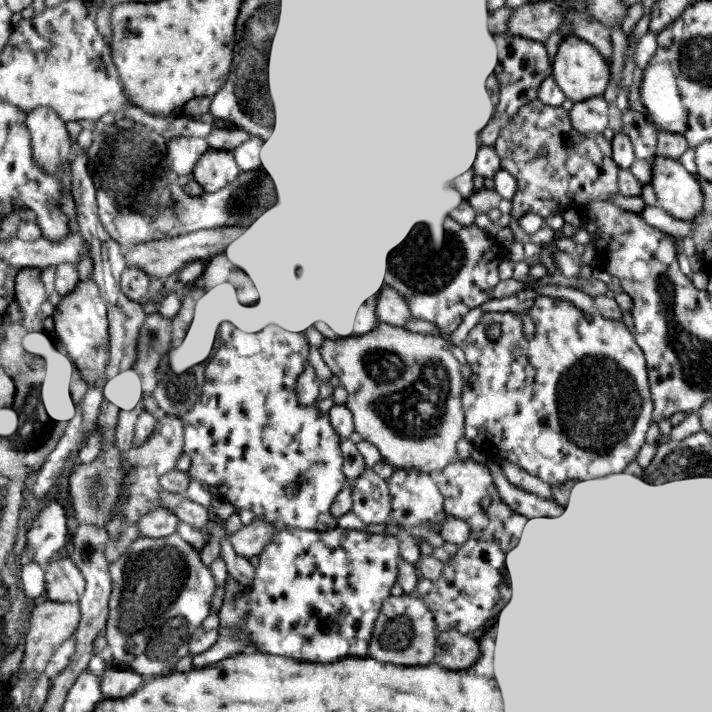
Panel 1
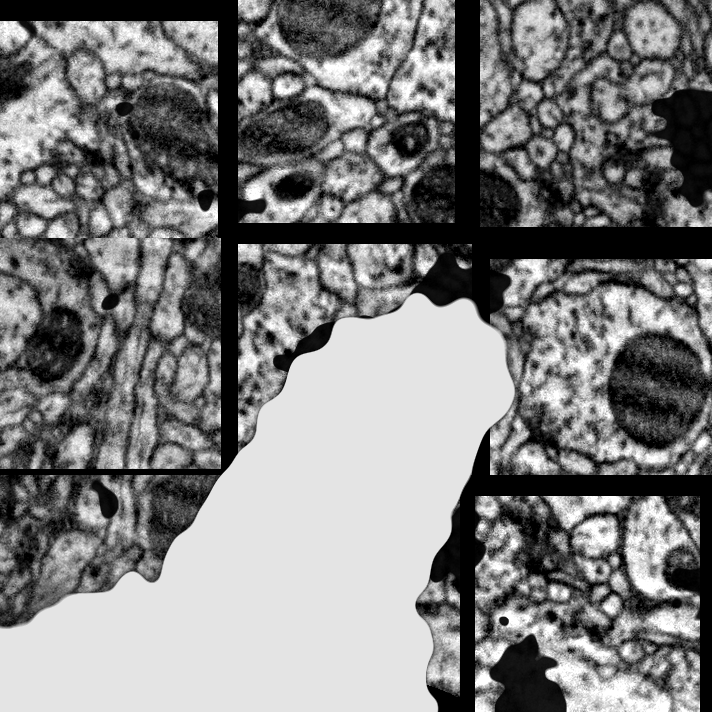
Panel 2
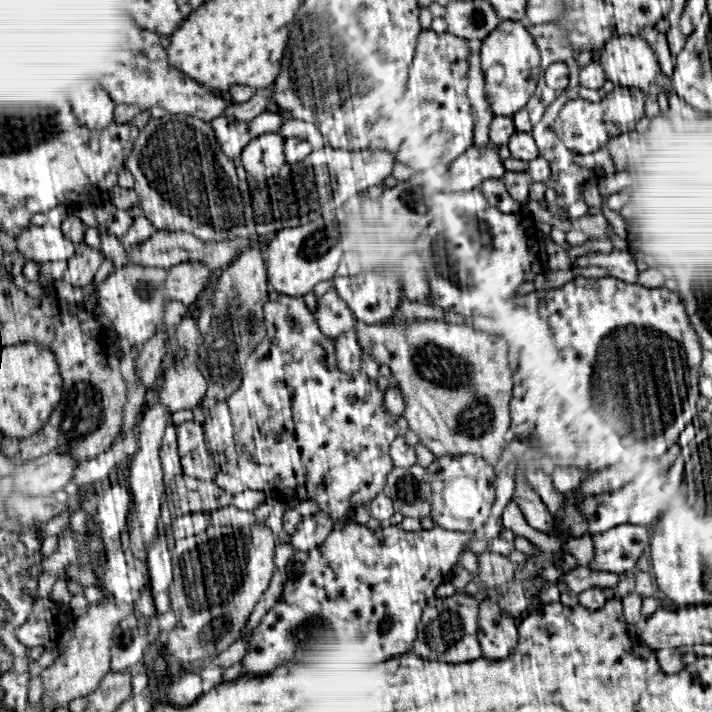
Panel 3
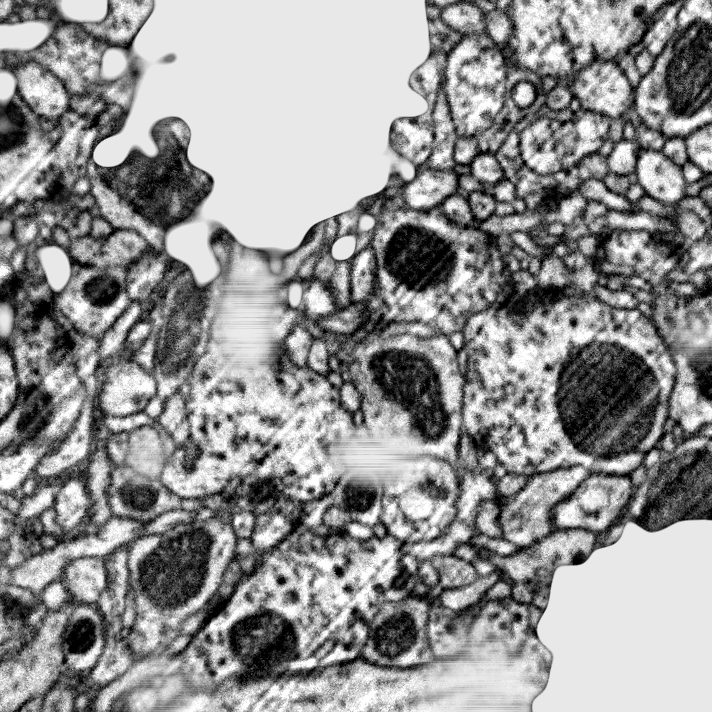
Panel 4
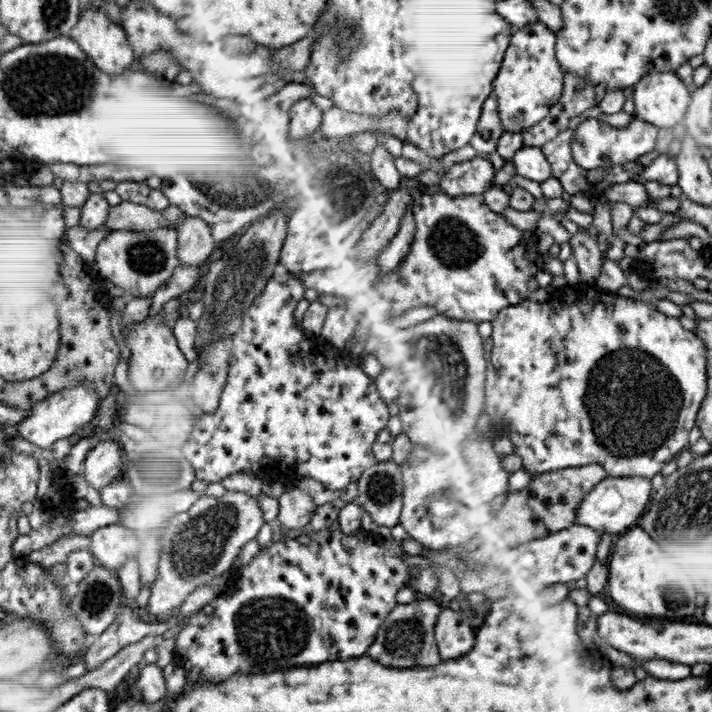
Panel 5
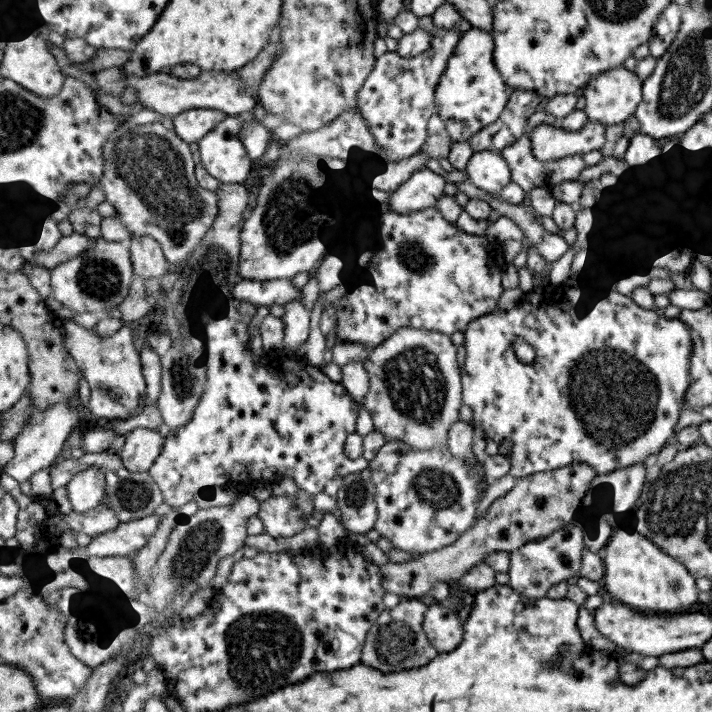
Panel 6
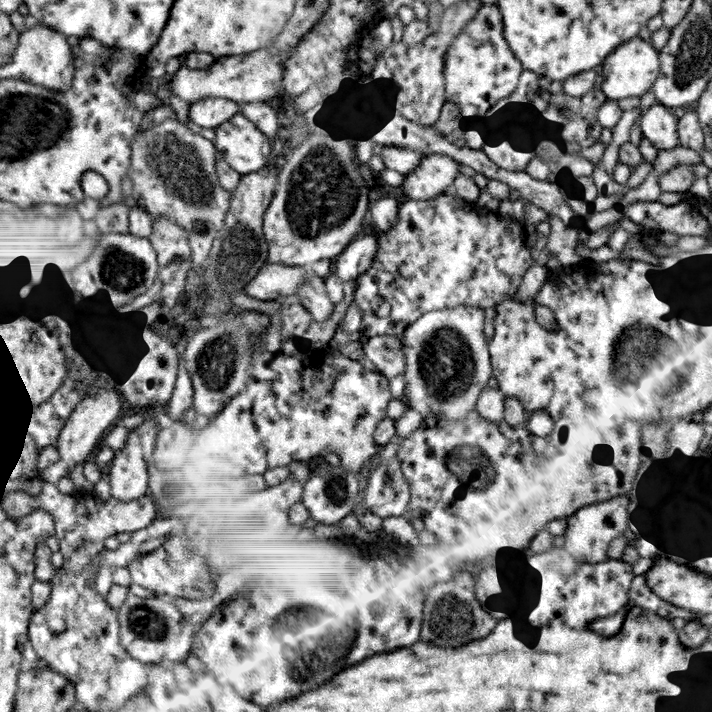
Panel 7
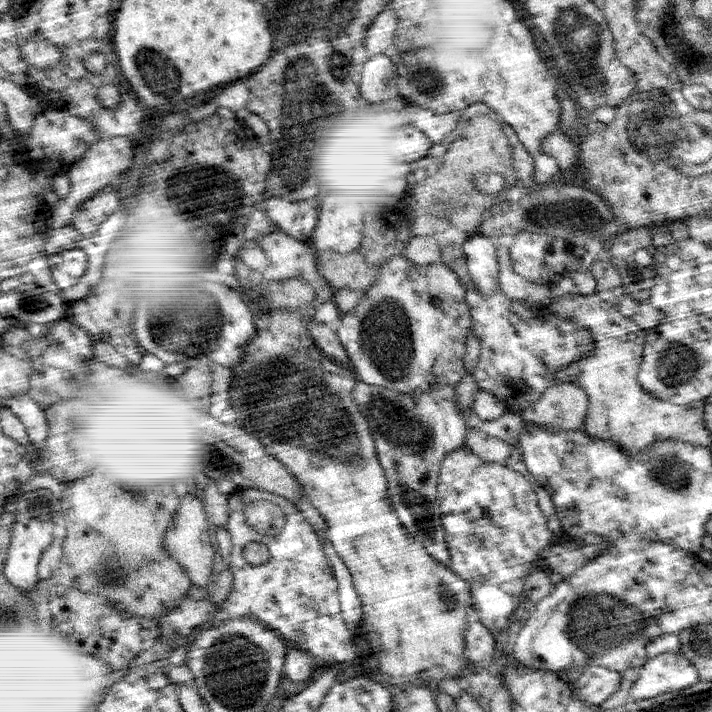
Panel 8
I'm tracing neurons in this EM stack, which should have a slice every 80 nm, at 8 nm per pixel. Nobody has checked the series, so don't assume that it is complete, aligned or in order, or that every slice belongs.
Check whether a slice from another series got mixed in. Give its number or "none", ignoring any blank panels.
8

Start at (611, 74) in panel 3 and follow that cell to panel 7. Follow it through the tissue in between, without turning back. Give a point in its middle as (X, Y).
(633, 70)

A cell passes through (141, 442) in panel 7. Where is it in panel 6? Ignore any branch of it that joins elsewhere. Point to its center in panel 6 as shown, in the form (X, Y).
(88, 489)

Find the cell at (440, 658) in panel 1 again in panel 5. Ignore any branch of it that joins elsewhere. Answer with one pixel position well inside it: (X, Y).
(456, 636)

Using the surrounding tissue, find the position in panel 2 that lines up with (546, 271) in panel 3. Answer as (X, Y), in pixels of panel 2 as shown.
(573, 272)

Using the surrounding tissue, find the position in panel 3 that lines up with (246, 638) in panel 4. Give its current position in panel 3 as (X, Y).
(295, 635)

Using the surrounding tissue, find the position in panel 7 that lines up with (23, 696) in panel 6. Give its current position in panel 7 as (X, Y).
(71, 698)

